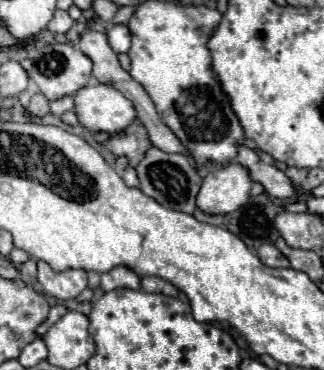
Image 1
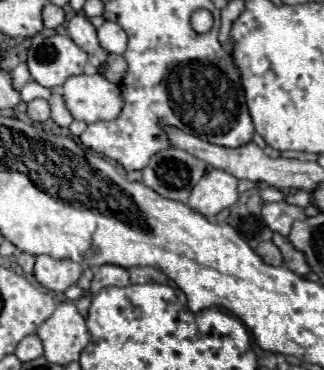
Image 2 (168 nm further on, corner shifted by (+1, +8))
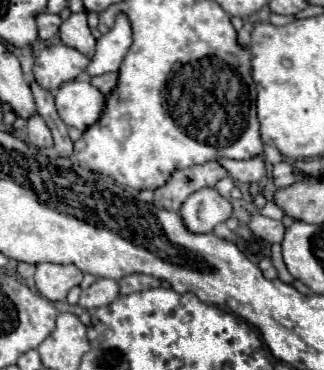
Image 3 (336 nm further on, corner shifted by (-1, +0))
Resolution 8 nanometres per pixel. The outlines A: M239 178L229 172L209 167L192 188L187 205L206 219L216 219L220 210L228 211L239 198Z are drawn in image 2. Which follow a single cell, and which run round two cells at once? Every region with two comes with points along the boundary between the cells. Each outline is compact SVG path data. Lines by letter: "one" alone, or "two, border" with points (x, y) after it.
A: one

